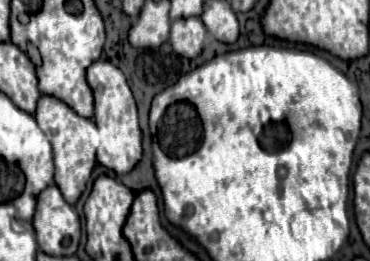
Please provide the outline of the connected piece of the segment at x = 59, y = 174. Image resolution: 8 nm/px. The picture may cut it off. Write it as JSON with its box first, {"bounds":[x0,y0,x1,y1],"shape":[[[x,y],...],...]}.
{"bounds":[34,96,98,206],"shape":[[[42,96],[38,100],[34,118],[36,118],[38,126],[50,136],[50,144],[52,144],[52,152],[54,152],[54,166],[56,166],[54,182],[60,188],[64,200],[74,206],[78,202],[80,194],[84,192],[84,188],[90,180],[90,174],[96,166],[98,128],[94,124],[94,120],[78,116],[70,106],[62,104],[60,100],[54,100],[52,96]]]}

